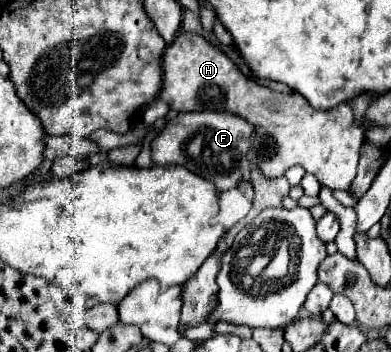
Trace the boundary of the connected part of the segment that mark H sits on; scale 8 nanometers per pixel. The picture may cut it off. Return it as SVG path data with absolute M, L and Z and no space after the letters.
M177 33L171 45L161 55L163 85L159 99L179 113L187 111L227 111L251 121L259 127L263 149L251 149L249 159L267 177L281 177L289 167L301 165L329 189L349 189L355 179L359 151L365 133L353 125L351 107L347 103L335 109L313 109L297 93L275 93L247 79L235 63L219 49L209 45L197 33Z

